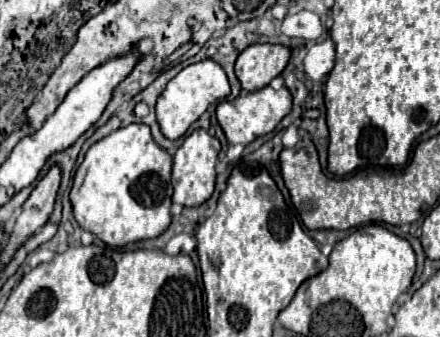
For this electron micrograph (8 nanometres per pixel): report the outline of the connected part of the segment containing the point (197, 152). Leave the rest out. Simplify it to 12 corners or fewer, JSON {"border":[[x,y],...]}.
{"border":[[193,130],[173,156],[173,202],[211,198],[221,144]]}

